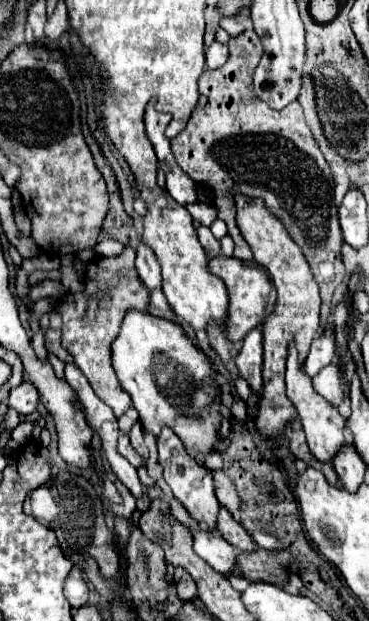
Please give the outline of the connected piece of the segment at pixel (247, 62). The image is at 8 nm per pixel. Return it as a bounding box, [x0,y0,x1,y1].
[171,29,345,325]

